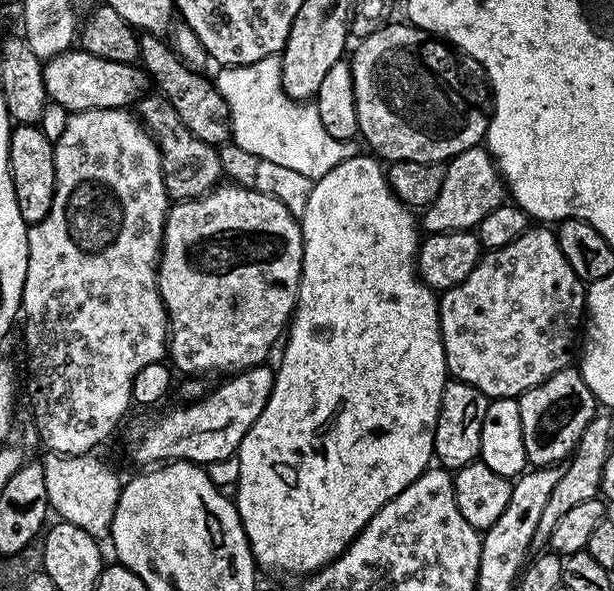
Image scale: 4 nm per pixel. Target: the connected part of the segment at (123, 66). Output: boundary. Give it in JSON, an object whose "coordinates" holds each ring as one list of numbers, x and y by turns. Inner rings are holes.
{"coordinates":[[72,47,45,60,43,66,49,101,66,107,69,114,91,109,122,109,131,106,131,101,132,104,139,102,150,89,150,78,139,64,114,63,110,59,90,55,80,47]]}

